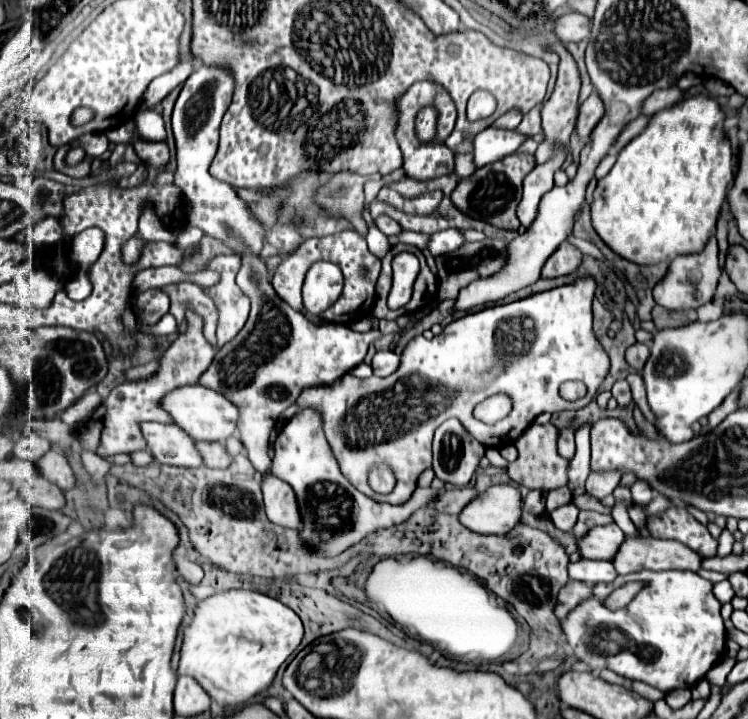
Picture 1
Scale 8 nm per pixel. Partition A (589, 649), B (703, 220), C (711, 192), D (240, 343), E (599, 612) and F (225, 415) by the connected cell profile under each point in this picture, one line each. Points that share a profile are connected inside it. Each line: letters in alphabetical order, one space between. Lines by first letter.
A E
B C
D
F

